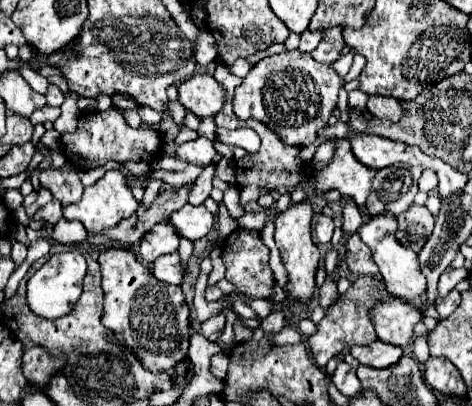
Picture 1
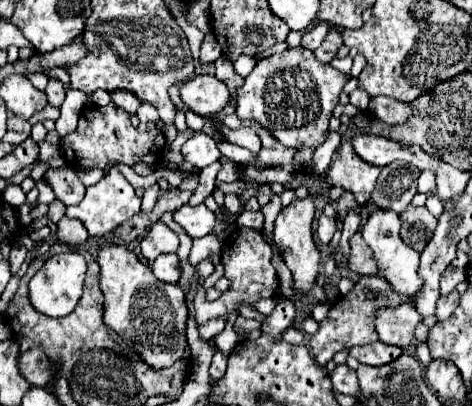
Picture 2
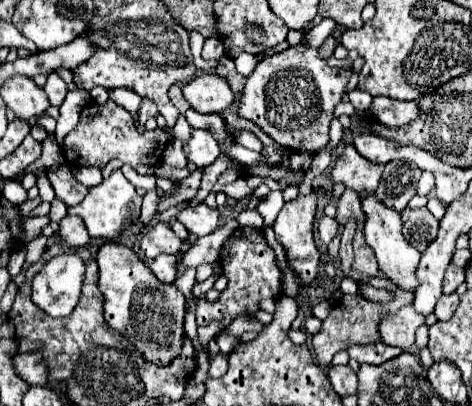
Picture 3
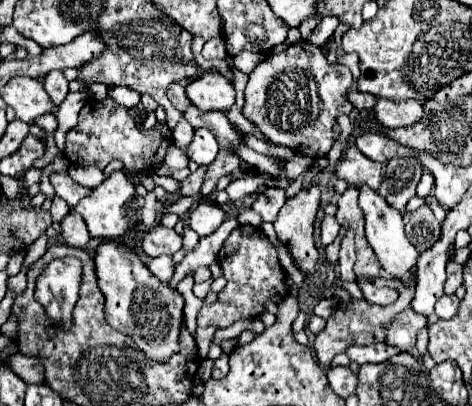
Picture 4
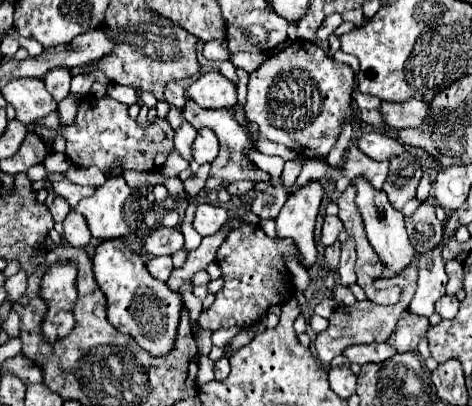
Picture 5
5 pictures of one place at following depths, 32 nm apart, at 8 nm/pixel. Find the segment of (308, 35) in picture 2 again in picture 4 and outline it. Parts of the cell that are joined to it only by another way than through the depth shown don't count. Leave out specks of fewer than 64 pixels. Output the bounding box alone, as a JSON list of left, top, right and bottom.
[310,16,338,46]

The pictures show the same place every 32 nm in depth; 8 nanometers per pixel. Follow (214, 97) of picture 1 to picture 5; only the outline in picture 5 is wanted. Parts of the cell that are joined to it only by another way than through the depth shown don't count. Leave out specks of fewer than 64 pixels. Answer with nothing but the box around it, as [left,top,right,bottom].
[186,70,236,108]

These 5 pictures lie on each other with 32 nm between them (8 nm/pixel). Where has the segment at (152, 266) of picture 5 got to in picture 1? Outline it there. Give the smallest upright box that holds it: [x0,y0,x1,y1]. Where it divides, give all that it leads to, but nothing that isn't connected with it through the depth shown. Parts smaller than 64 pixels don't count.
[154,254,184,284]

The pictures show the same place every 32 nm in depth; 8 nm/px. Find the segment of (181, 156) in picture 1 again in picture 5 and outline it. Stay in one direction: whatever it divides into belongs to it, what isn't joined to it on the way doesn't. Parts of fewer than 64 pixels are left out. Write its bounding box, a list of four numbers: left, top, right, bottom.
[192,128,218,164]

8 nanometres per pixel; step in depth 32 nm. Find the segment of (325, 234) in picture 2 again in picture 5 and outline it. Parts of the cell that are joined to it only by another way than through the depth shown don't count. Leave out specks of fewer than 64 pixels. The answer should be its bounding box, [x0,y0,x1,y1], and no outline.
[322,216,344,246]

